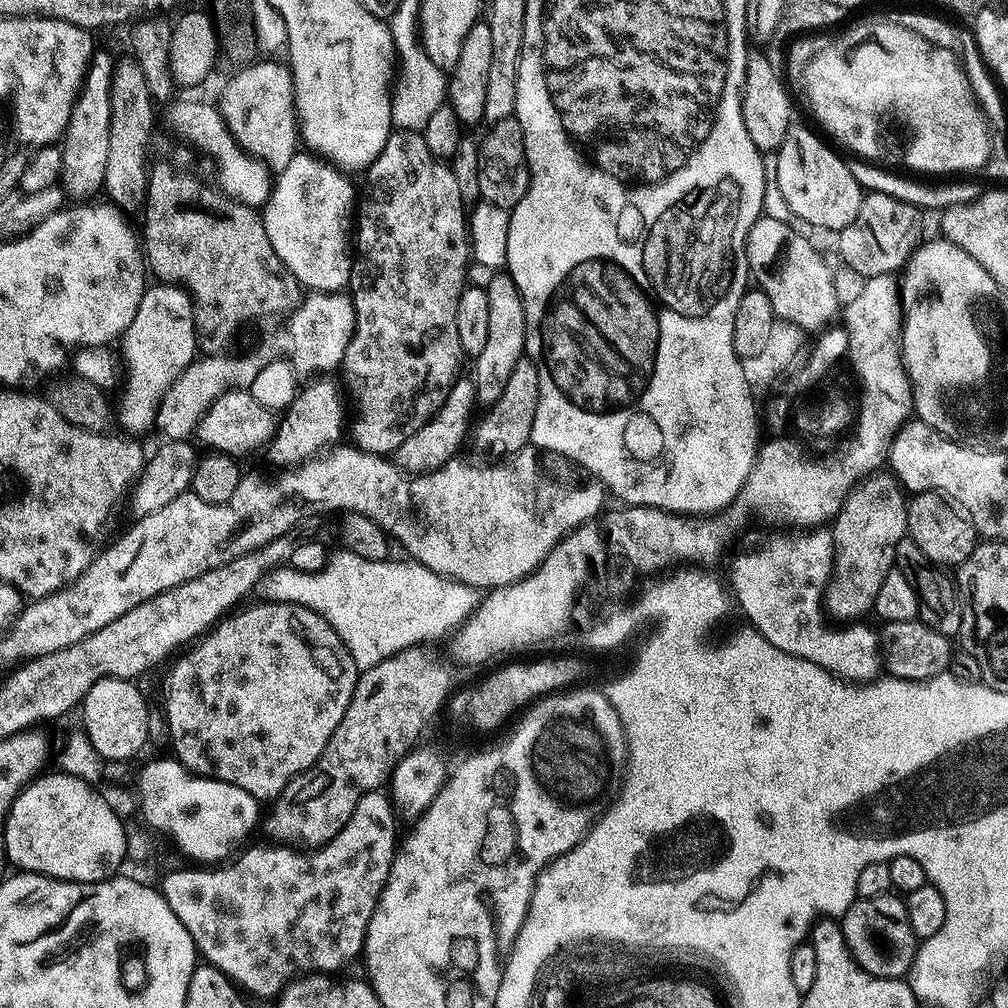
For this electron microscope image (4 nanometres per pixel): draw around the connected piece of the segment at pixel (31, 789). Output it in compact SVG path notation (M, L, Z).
M55 770L49 776L37 775L31 784L21 788L16 796L16 800L8 807L8 816L2 822L4 828L4 852L8 855L8 860L13 864L13 869L20 872L34 872L37 876L50 876L53 880L73 880L79 884L97 884L99 880L107 880L113 874L121 871L120 863L125 863L126 852L126 827L125 821L120 821L120 816L95 792L93 785L87 780L79 780L77 776L70 776L63 770Z

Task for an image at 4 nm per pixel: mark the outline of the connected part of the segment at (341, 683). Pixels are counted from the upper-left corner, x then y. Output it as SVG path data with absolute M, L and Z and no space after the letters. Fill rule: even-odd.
M259 603L253 608L246 609L245 612L233 611L227 618L221 619L203 639L193 643L187 650L181 651L171 661L172 669L164 680L162 715L167 724L167 739L172 739L172 748L176 751L173 752L175 759L179 760L188 771L195 772L197 776L207 776L238 786L246 790L246 794L250 794L257 802L265 802L264 800L272 802L295 776L301 776L306 769L312 767L313 762L322 754L322 750L326 750L326 742L330 742L334 730L338 730L338 724L342 722L346 708L354 698L361 669L357 668L350 650L342 642L342 638L338 638L330 622L326 622L326 618L322 618L314 610L301 604Z

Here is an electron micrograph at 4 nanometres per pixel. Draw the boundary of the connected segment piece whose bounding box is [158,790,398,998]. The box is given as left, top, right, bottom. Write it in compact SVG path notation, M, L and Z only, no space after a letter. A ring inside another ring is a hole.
M377 790L362 796L358 806L354 806L354 814L348 819L346 826L342 826L342 830L338 834L334 834L332 840L327 844L320 845L319 848L301 850L299 847L285 846L280 842L267 842L268 844L260 844L257 848L245 847L231 862L213 867L211 870L205 870L200 866L188 866L192 868L180 868L177 872L166 873L161 878L160 884L158 883L158 891L170 906L170 910L174 910L178 922L182 922L182 926L186 926L190 938L196 944L197 953L203 959L205 956L208 959L205 961L211 967L217 968L223 976L228 977L236 985L237 989L243 990L249 997L273 996L273 998L279 997L284 989L297 978L304 978L309 974L336 974L339 973L336 971L343 964L350 963L355 956L357 959L363 953L370 920L376 910L376 904L380 901L380 892L384 889L384 883L388 881L388 871L392 868L392 861L395 860L398 853L398 842L396 846L398 816L394 811L391 799L385 793L383 796L382 793L383 791Z

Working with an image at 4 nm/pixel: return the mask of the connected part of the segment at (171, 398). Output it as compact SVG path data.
M208 354L193 360L190 367L168 387L166 394L160 399L160 406L156 410L155 427L157 429L160 427L161 434L168 440L188 440L208 407L223 392L233 391L232 379L235 376L236 364L228 354Z

